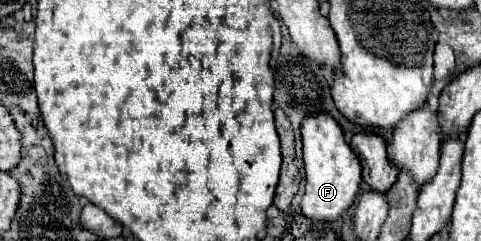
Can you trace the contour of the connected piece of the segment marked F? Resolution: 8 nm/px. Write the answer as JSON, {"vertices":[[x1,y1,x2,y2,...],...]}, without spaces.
{"vertices":[[329,114,305,116,301,122,301,140,303,140,303,162,305,162,305,194,301,200,303,214,313,220,335,220,339,218,355,200,361,184,361,162,351,146,345,142,343,130,337,120]]}

